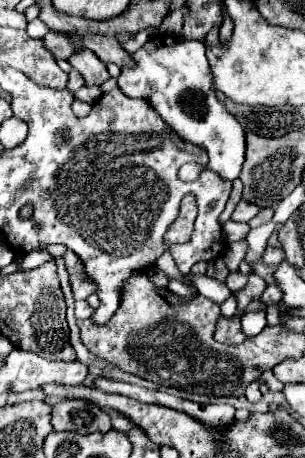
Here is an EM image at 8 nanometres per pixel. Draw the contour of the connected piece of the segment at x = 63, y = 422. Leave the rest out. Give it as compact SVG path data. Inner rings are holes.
M66 399L54 405L52 425L54 431L76 431L76 433L94 433L94 431L106 433L112 429L110 417L100 407L78 399Z

